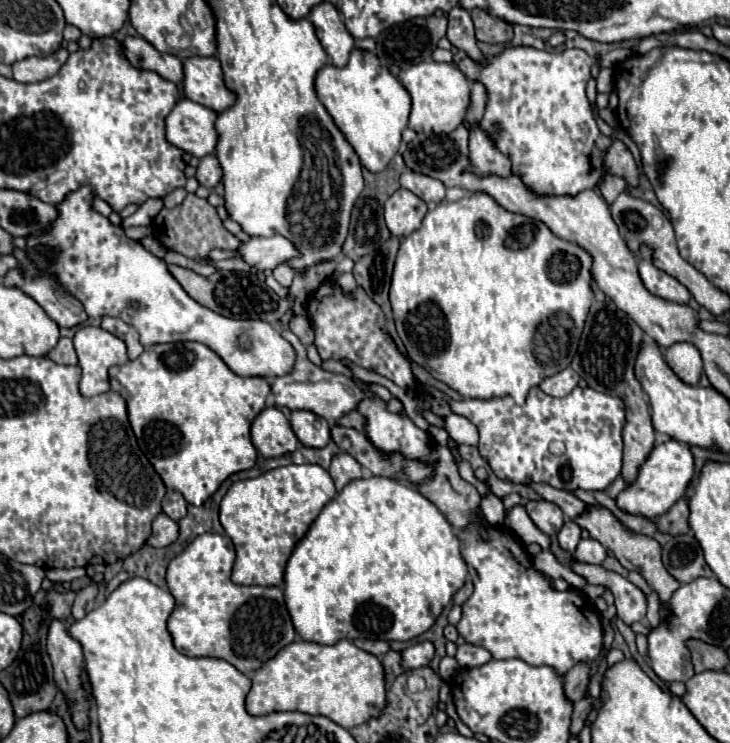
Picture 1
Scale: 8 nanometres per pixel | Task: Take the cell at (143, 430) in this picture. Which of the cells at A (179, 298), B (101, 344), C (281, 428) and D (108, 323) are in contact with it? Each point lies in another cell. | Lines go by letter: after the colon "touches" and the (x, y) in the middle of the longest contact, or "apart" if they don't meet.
A: touches (215, 353)
B: touches (109, 368)
C: touches (250, 433)
D: touches (138, 355)

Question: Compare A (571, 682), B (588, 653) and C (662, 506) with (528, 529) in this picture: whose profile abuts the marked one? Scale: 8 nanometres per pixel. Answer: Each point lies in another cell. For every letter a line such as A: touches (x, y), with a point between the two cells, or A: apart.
A: apart
B: touches (514, 535)
C: apart

